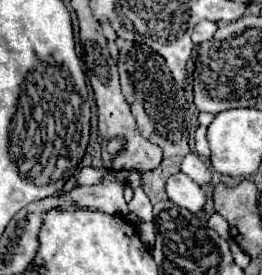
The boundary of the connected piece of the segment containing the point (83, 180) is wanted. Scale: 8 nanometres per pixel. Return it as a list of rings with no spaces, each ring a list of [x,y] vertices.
[[[83,168],[81,174],[79,174],[79,178],[77,178],[77,184],[79,184],[79,186],[85,186],[85,184],[97,184],[97,180],[101,180],[101,176],[103,176],[105,172],[113,172],[113,170],[107,170],[107,168],[103,168],[103,170]]]

